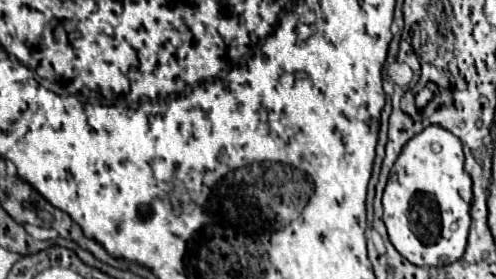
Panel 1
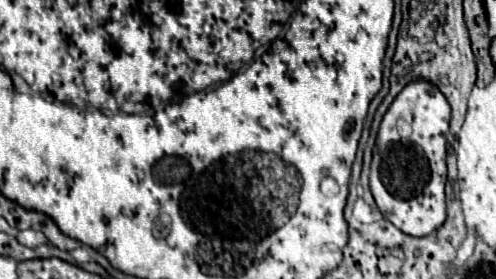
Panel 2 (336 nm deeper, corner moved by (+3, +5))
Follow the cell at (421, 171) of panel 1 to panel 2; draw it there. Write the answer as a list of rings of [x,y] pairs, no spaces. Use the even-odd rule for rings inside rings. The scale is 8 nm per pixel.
[[[412,80],[384,114],[372,152],[370,190],[386,220],[410,236],[428,236],[446,220],[446,132],[450,104],[438,86]]]

